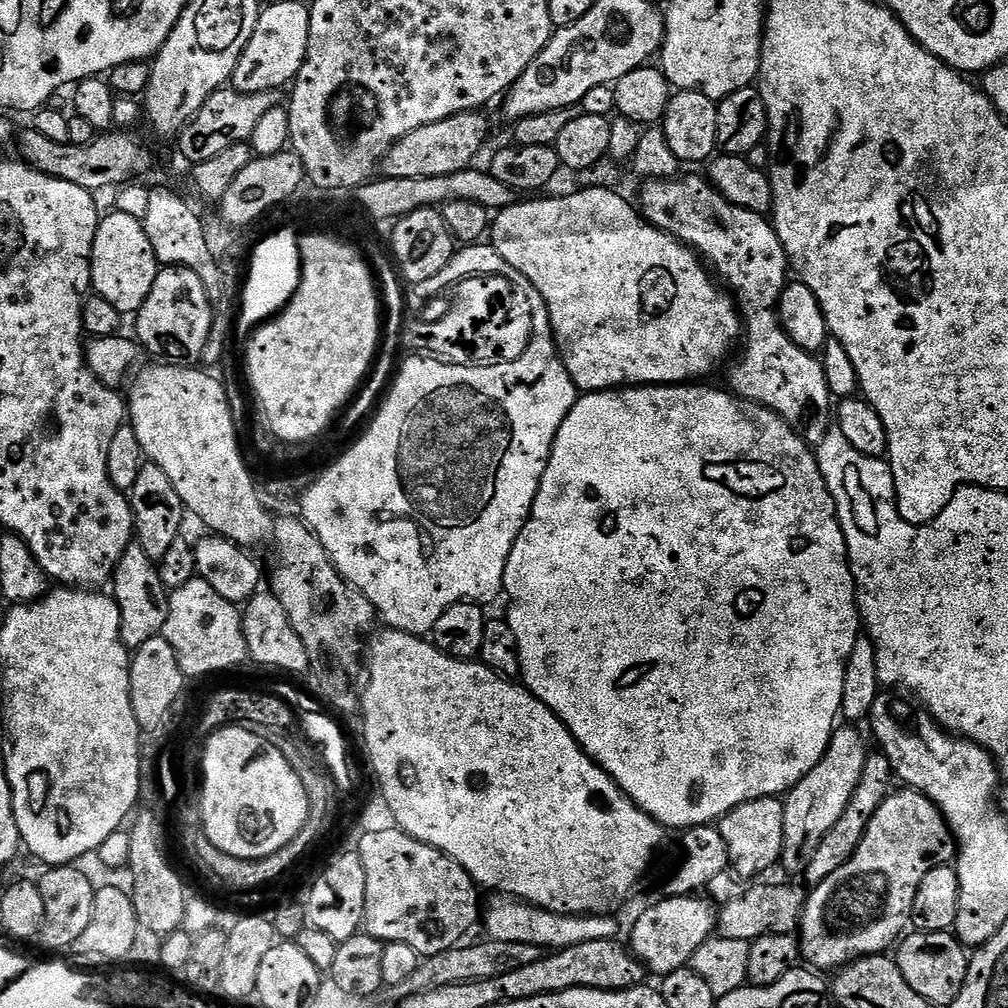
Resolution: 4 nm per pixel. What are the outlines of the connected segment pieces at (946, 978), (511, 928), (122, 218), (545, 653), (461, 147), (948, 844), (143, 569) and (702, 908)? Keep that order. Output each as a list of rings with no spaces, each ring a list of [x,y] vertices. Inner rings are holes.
[[[913,931],[911,935],[905,935],[894,952],[896,965],[902,970],[902,978],[906,978],[906,982],[910,982],[910,990],[918,990],[918,994],[922,994],[926,1002],[951,1006],[966,982],[970,956],[965,945],[951,931]]]
[[[507,894],[501,895],[500,900],[496,900],[488,908],[488,913],[483,913],[482,924],[488,931],[487,935],[498,942],[522,942],[530,946],[538,946],[542,950],[559,950],[570,946],[582,946],[582,942],[598,942],[599,940],[615,940],[621,934],[618,925],[612,921],[611,915],[603,916],[567,916],[551,912],[545,908],[535,908],[533,904],[525,904],[523,900],[515,899]]]
[[[115,210],[109,212],[109,216],[107,213],[101,219],[94,238],[91,291],[106,298],[121,314],[135,314],[146,302],[156,281],[158,265],[154,246],[150,246],[150,238],[146,238],[143,220]]]
[[[621,386],[621,387],[619,387],[619,388],[617,388],[617,389],[615,389],[615,390],[605,390],[605,391],[603,391],[603,392],[590,392],[590,393],[587,393],[587,394],[584,394],[584,395],[581,395],[581,396],[580,396],[580,397],[579,397],[579,399],[577,399],[577,401],[576,401],[576,404],[575,404],[575,406],[573,406],[573,407],[572,407],[572,409],[571,409],[571,410],[570,410],[570,414],[566,414],[566,418],[565,418],[565,419],[564,419],[564,421],[563,421],[563,422],[562,422],[562,426],[561,426],[561,427],[560,427],[560,429],[559,429],[559,430],[558,430],[558,434],[557,434],[557,435],[556,435],[556,441],[555,441],[555,442],[554,442],[554,446],[553,446],[553,447],[552,447],[552,456],[551,456],[551,458],[550,458],[550,459],[548,459],[548,465],[547,465],[547,466],[546,466],[546,470],[545,470],[545,471],[544,471],[544,473],[543,473],[543,474],[542,474],[542,478],[541,478],[541,479],[540,479],[540,485],[539,485],[539,486],[538,486],[538,494],[537,494],[537,495],[536,495],[536,497],[535,497],[535,498],[534,498],[534,506],[533,506],[533,507],[532,507],[532,513],[530,513],[530,515],[529,515],[529,516],[528,516],[528,521],[527,521],[527,522],[526,522],[526,526],[525,526],[525,527],[524,527],[524,529],[523,529],[523,530],[522,530],[522,534],[518,534],[518,538],[517,538],[517,539],[516,539],[516,541],[515,541],[515,542],[514,542],[514,550],[510,550],[510,558],[509,558],[509,559],[508,559],[508,561],[507,561],[507,562],[506,562],[506,574],[505,574],[505,575],[504,575],[504,590],[503,590],[503,595],[504,595],[504,596],[505,596],[505,597],[507,597],[507,596],[508,596],[508,600],[509,600],[509,604],[508,604],[508,613],[506,613],[506,619],[507,619],[507,621],[508,621],[508,625],[509,625],[509,626],[510,626],[510,630],[514,630],[514,638],[518,638],[518,654],[519,654],[519,655],[520,655],[520,675],[519,675],[519,679],[520,679],[520,680],[521,680],[521,681],[522,681],[522,683],[523,683],[523,685],[524,685],[524,687],[525,687],[525,688],[529,688],[529,690],[531,690],[531,692],[532,692],[532,693],[533,693],[533,694],[534,694],[534,698],[538,698],[538,699],[539,699],[539,700],[540,700],[540,701],[541,701],[541,702],[542,702],[542,703],[543,703],[543,704],[544,704],[544,705],[545,705],[545,706],[547,706],[547,707],[548,707],[548,709],[549,709],[549,710],[550,710],[550,711],[552,711],[552,713],[553,713],[553,714],[554,714],[554,715],[555,715],[555,716],[556,716],[556,717],[558,717],[558,718],[559,718],[559,720],[560,720],[560,721],[562,721],[562,723],[564,723],[564,725],[565,725],[565,726],[567,726],[567,728],[568,728],[568,729],[569,729],[569,730],[570,730],[570,734],[571,734],[571,735],[572,735],[572,736],[573,736],[573,737],[574,737],[574,739],[575,739],[575,740],[576,740],[576,741],[577,741],[577,742],[578,742],[578,743],[580,743],[580,748],[581,748],[581,749],[583,749],[583,751],[584,751],[584,753],[585,753],[585,754],[587,754],[587,755],[588,755],[588,757],[589,757],[589,758],[591,758],[591,760],[593,760],[593,762],[594,762],[594,763],[596,763],[596,765],[598,765],[598,767],[600,767],[600,768],[601,768],[601,769],[602,769],[602,770],[606,770],[606,774],[607,774],[607,775],[608,775],[608,776],[609,776],[609,777],[610,777],[610,778],[614,778],[614,782],[615,782],[615,783],[616,783],[616,785],[617,785],[617,786],[619,786],[619,787],[620,787],[620,789],[622,789],[622,790],[623,790],[623,791],[624,791],[624,793],[625,793],[625,794],[627,794],[627,795],[628,795],[628,796],[629,796],[629,798],[630,798],[630,799],[631,799],[631,800],[632,800],[632,801],[634,801],[634,803],[636,803],[636,804],[637,804],[637,806],[638,806],[638,807],[640,807],[640,809],[642,809],[642,811],[643,811],[643,812],[645,812],[645,813],[646,813],[646,814],[650,814],[650,816],[651,816],[651,817],[652,817],[652,818],[654,818],[654,819],[655,819],[655,820],[656,820],[656,821],[657,821],[657,822],[658,822],[658,823],[659,823],[659,824],[663,824],[663,825],[664,825],[664,827],[665,827],[665,829],[668,829],[668,830],[672,830],[672,828],[680,828],[680,829],[679,829],[679,830],[687,830],[687,829],[692,829],[692,828],[694,828],[694,827],[698,827],[698,826],[700,826],[700,825],[711,825],[711,824],[712,824],[712,823],[713,823],[713,822],[716,822],[716,821],[719,821],[719,819],[720,819],[720,817],[721,817],[721,816],[725,816],[725,814],[726,814],[726,813],[728,813],[728,812],[729,812],[729,811],[730,811],[730,810],[734,810],[734,809],[735,809],[735,808],[737,808],[737,807],[738,807],[738,806],[742,806],[742,805],[743,805],[743,804],[745,804],[745,803],[746,803],[746,802],[750,802],[750,801],[751,801],[751,800],[757,800],[757,799],[758,799],[758,798],[766,798],[766,797],[767,797],[767,796],[774,796],[774,797],[777,797],[777,798],[780,798],[780,797],[783,797],[783,796],[784,796],[784,795],[785,795],[785,794],[787,794],[787,793],[789,793],[789,792],[791,792],[791,791],[792,791],[792,787],[793,787],[793,786],[794,786],[794,785],[796,785],[796,784],[797,784],[797,783],[798,783],[798,781],[799,781],[799,780],[801,780],[801,779],[802,779],[802,778],[803,778],[803,776],[805,776],[805,774],[806,774],[806,773],[808,773],[808,772],[809,772],[809,771],[810,771],[810,770],[814,770],[814,766],[815,766],[815,765],[816,765],[816,763],[817,763],[817,762],[819,762],[819,760],[820,760],[820,759],[821,759],[821,758],[822,758],[822,754],[823,754],[823,753],[824,753],[824,751],[825,751],[825,750],[826,750],[826,746],[827,746],[827,745],[828,745],[828,743],[829,743],[829,742],[830,742],[830,738],[831,738],[831,737],[832,737],[832,734],[833,734],[833,731],[834,731],[834,729],[835,729],[835,728],[836,728],[836,727],[837,727],[837,724],[838,724],[838,721],[836,721],[836,718],[837,718],[837,720],[838,720],[838,717],[839,717],[839,716],[840,716],[840,715],[841,715],[841,708],[842,708],[842,700],[843,700],[843,676],[844,676],[844,666],[845,666],[845,664],[846,664],[846,662],[847,662],[847,659],[848,659],[848,658],[850,658],[850,654],[851,654],[851,650],[852,650],[852,649],[854,649],[854,644],[855,644],[855,642],[856,642],[856,640],[857,640],[857,639],[859,639],[859,638],[860,638],[860,637],[861,637],[861,636],[862,636],[862,621],[861,621],[861,618],[860,618],[860,614],[859,614],[859,611],[858,611],[858,609],[857,609],[857,606],[856,606],[856,580],[855,580],[855,578],[853,578],[853,576],[852,576],[852,568],[851,568],[851,567],[850,567],[850,565],[848,565],[848,547],[847,547],[847,546],[846,546],[846,538],[845,538],[845,537],[844,537],[844,531],[843,531],[843,530],[842,530],[842,526],[841,526],[841,525],[840,525],[840,519],[839,519],[839,518],[838,518],[838,514],[837,514],[837,513],[836,513],[836,503],[835,503],[835,502],[834,502],[834,498],[833,498],[833,497],[832,497],[832,495],[831,495],[831,494],[830,494],[830,490],[829,490],[829,489],[828,489],[828,487],[827,487],[827,486],[826,486],[826,478],[822,478],[822,470],[821,470],[821,469],[820,469],[820,467],[819,467],[819,466],[818,466],[818,462],[817,462],[817,461],[816,461],[816,454],[815,454],[815,451],[813,451],[813,449],[812,449],[812,448],[811,448],[811,447],[810,447],[810,446],[809,446],[809,445],[808,445],[808,443],[806,443],[806,441],[804,441],[804,440],[803,440],[803,439],[802,439],[802,438],[801,438],[801,437],[800,437],[800,436],[799,436],[799,434],[798,434],[798,433],[797,433],[797,432],[795,432],[795,431],[794,431],[794,430],[793,430],[793,429],[792,429],[792,428],[791,428],[791,426],[790,426],[790,425],[788,425],[788,424],[787,424],[787,422],[785,422],[785,420],[783,420],[783,418],[782,418],[782,417],[781,417],[781,416],[780,416],[780,415],[778,415],[778,414],[777,414],[777,413],[776,413],[776,412],[772,412],[772,411],[771,411],[771,410],[769,410],[769,409],[768,409],[768,408],[764,408],[764,407],[762,407],[762,405],[761,405],[761,404],[756,404],[756,403],[754,403],[754,402],[753,402],[753,400],[742,400],[742,399],[740,399],[740,397],[739,397],[739,396],[737,396],[737,395],[735,395],[735,394],[733,394],[733,393],[732,393],[732,392],[731,392],[731,391],[728,391],[728,390],[723,390],[723,391],[724,391],[724,392],[719,392],[719,390],[718,390],[718,389],[716,389],[716,388],[696,388],[696,387],[700,387],[700,386]]]
[[[480,110],[463,112],[442,122],[434,122],[430,126],[418,126],[418,130],[406,134],[406,138],[397,140],[395,146],[388,151],[382,165],[383,175],[390,178],[438,178],[446,174],[454,174],[463,168],[473,167],[475,160],[472,159],[479,154],[480,147],[488,136],[488,120],[483,116],[484,114]]]
[[[907,786],[899,790],[893,791],[884,799],[882,806],[878,806],[855,854],[842,866],[838,866],[830,878],[815,885],[807,893],[804,913],[800,916],[798,941],[801,957],[805,961],[809,960],[813,969],[839,970],[864,956],[887,953],[901,939],[905,931],[904,924],[906,928],[913,915],[922,878],[926,878],[932,868],[942,868],[953,863],[957,853],[956,840],[938,806],[924,792],[916,792]]]
[[[140,544],[126,546],[110,581],[110,592],[120,611],[120,637],[129,650],[140,648],[142,642],[150,642],[150,638],[163,633],[170,589],[162,582],[157,561],[151,560]]]
[[[691,894],[661,898],[637,918],[630,951],[649,973],[657,972],[657,977],[663,978],[687,967],[698,948],[715,933],[717,909],[709,899],[698,897]]]

